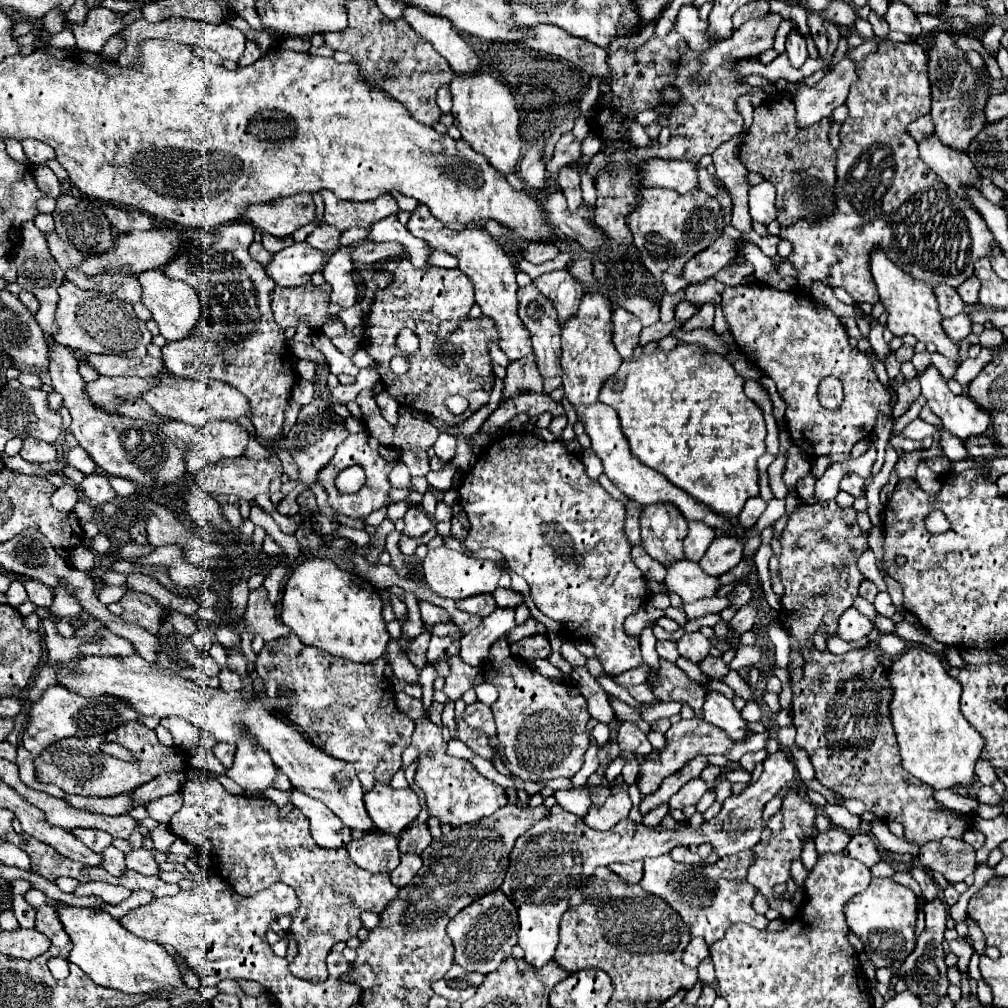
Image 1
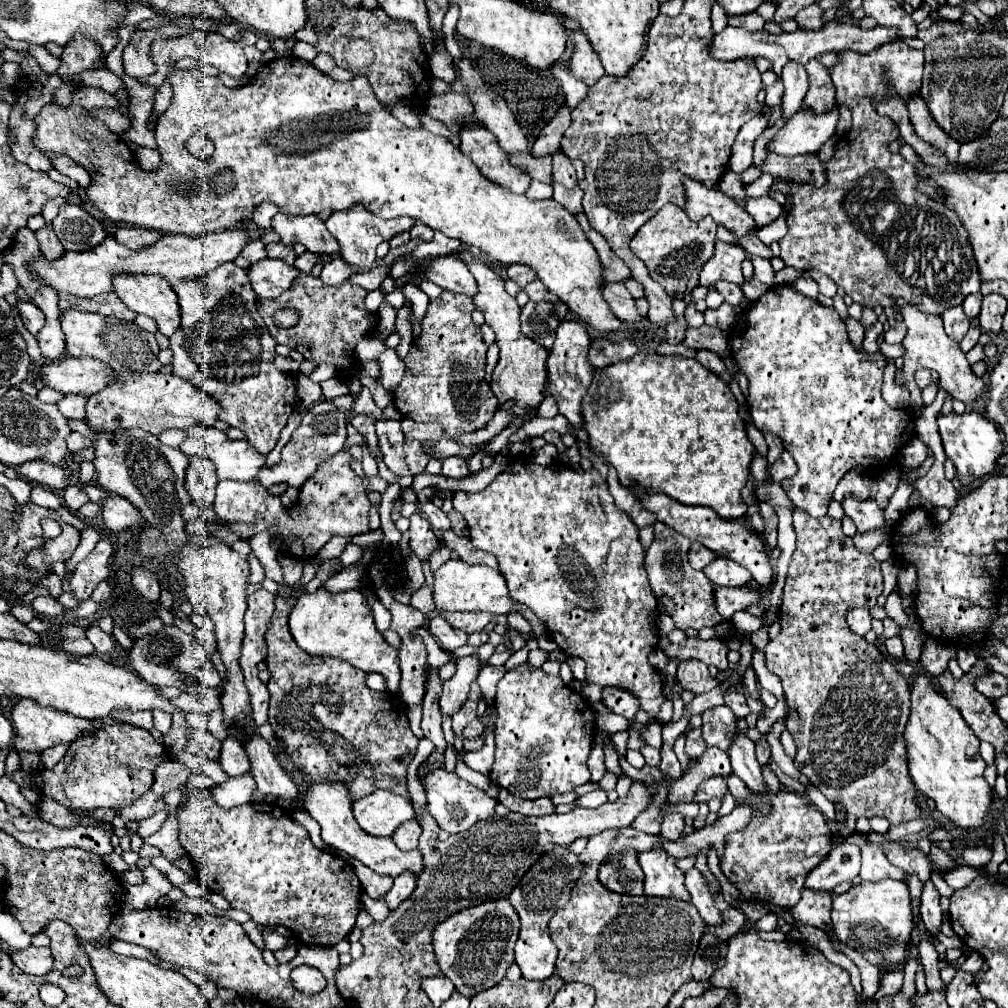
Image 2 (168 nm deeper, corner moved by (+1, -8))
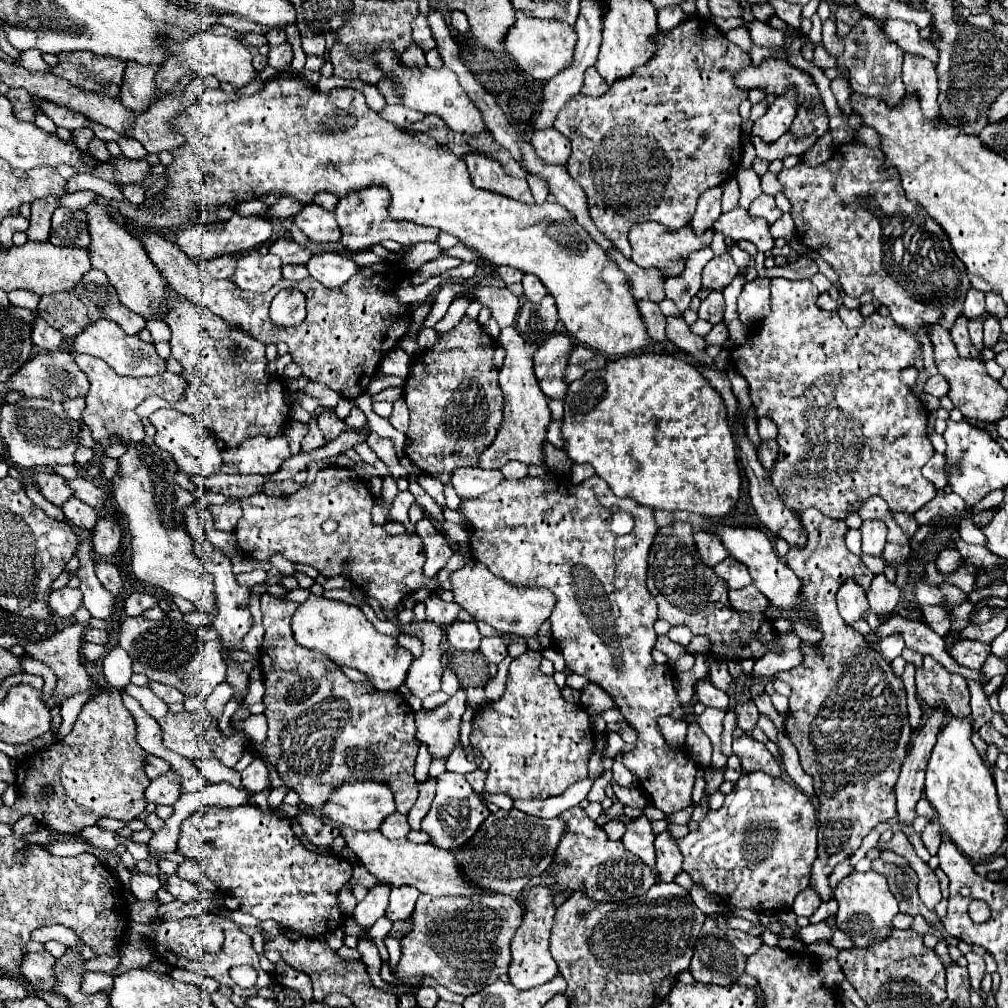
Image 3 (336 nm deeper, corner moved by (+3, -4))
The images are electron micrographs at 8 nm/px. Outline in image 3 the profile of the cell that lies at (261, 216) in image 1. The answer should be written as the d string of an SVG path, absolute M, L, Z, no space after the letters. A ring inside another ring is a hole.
M317 204L303 206L293 222L305 232L311 242L337 242L341 238L341 228L337 228L333 212L327 212Z

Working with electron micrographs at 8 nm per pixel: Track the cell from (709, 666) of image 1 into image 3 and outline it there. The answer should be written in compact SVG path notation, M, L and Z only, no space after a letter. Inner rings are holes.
M739 702L735 706L735 712L737 712L737 726L743 728L747 736L751 736L753 728L757 726L757 720L759 720L757 706L753 702Z

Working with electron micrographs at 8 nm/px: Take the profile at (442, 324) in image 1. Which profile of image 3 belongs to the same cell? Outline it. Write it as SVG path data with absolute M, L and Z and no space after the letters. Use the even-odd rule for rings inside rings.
M463 316L463 320L447 334L439 334L431 350L419 352L411 360L411 376L405 384L405 402L411 414L405 456L421 470L439 478L443 484L451 480L457 468L477 468L477 456L493 442L503 420L503 392L499 388L499 368L493 362L495 340L485 328Z

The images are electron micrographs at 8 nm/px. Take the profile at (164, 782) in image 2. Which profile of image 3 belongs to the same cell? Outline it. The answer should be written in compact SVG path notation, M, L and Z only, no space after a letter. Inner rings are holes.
M147 754L147 756L145 756L145 774L147 774L149 780L165 774L169 768L171 768L171 766L169 766L165 760L161 760L161 758L153 756L153 754Z

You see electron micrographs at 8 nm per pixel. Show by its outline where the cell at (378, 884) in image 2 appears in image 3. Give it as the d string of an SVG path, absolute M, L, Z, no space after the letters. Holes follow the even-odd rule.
M377 886L367 892L365 900L357 904L353 912L353 920L361 930L369 930L381 916L385 916L389 904L389 888Z

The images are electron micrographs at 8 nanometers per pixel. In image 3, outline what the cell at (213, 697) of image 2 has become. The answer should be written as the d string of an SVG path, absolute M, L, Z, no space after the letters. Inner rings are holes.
M149 682L149 688L165 702L165 704L173 704L173 702L183 702L183 694L177 688L159 684L159 682Z

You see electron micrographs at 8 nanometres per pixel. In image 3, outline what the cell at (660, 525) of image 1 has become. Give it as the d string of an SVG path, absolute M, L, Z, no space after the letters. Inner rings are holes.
M675 522L671 532L659 532L649 552L649 594L659 604L659 618L673 626L687 626L695 636L703 634L711 642L711 656L721 660L759 660L767 652L777 652L777 632L765 614L739 614L729 608L727 584L707 566L691 540L691 526Z

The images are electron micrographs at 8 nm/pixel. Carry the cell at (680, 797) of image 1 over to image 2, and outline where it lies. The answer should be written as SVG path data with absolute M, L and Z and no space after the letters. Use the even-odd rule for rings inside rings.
M671 812L669 816L663 818L661 836L665 836L667 840L677 840L681 836L683 828L685 828L685 816L679 812Z

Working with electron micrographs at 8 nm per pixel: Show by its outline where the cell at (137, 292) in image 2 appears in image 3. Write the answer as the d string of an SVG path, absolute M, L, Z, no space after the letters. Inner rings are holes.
M89 202L83 210L87 212L87 224L91 234L91 244L89 244L91 266L97 270L103 270L109 276L109 282L117 288L119 300L129 310L143 316L145 320L151 320L157 314L157 310L165 304L165 298L167 298L163 276L157 272L155 264L149 260L143 244L137 238L133 238L125 228L121 228L117 222L113 222L109 204Z

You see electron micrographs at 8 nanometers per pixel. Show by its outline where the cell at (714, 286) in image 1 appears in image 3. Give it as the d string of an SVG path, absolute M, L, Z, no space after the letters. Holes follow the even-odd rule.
M715 290L715 292L711 292L711 294L701 302L699 318L701 318L701 320L707 320L707 322L711 322L711 324L719 324L719 322L723 322L723 312L725 312L723 294Z

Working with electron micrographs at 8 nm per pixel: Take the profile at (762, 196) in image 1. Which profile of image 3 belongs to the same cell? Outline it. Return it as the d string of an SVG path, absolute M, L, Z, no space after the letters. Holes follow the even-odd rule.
M761 194L749 208L749 214L751 216L759 216L759 218L765 218L769 224L773 224L775 220L779 220L783 216L783 212L777 208L775 204L775 196L767 196L767 194Z

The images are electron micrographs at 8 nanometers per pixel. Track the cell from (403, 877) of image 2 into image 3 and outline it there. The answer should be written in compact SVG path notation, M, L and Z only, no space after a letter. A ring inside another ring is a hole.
M401 886L391 890L391 902L387 908L387 918L391 922L397 920L409 920L413 914L413 888L411 886Z

